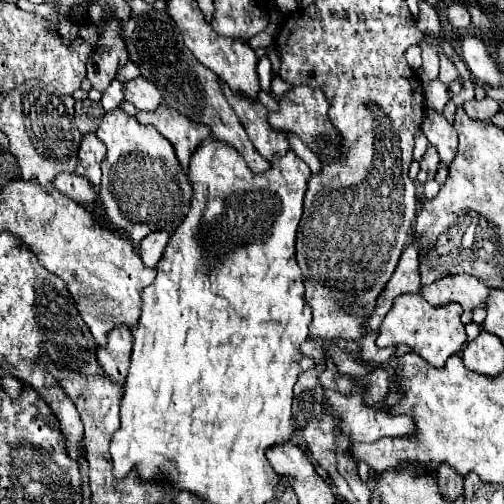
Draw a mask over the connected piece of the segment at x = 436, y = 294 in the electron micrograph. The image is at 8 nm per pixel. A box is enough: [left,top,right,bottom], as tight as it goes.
[420,275,490,311]

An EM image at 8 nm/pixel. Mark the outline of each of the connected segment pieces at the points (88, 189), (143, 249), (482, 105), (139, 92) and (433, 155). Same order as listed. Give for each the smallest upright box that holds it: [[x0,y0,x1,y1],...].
[[54,173,96,205],[138,231,170,269],[462,99,500,121],[124,77,164,111],[420,145,438,183]]

